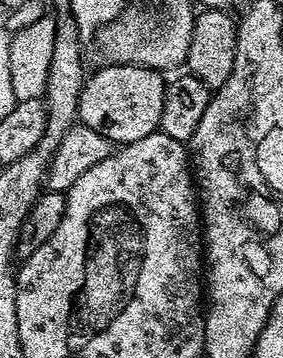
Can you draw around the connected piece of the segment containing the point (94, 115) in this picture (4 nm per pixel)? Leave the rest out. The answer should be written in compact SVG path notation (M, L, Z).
M104 64L97 74L89 73L77 104L79 125L94 128L113 144L142 140L160 129L166 78L159 70L145 66Z

